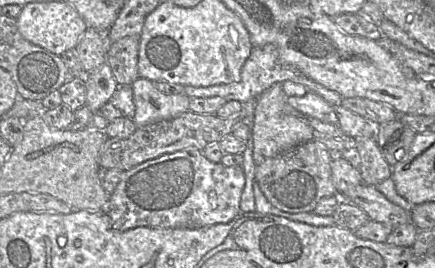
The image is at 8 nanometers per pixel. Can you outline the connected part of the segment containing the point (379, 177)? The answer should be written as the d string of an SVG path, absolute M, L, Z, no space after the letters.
M375 136L354 138L360 155L359 171L363 183L376 186L380 182L391 178L392 167L382 155Z

